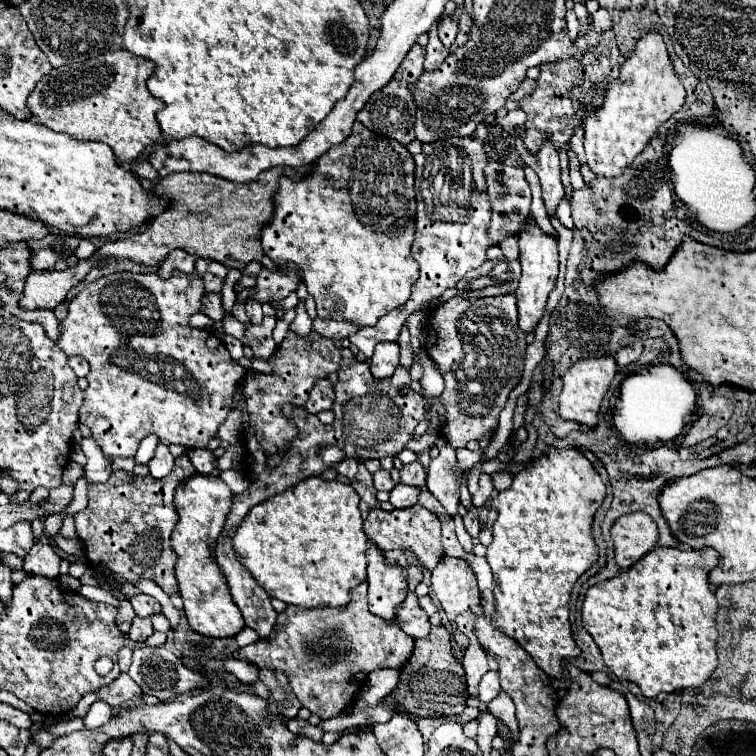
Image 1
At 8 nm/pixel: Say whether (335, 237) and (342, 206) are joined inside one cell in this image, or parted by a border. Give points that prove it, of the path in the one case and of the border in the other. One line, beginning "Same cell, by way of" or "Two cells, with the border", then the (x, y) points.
Same cell, by way of (342, 221)

